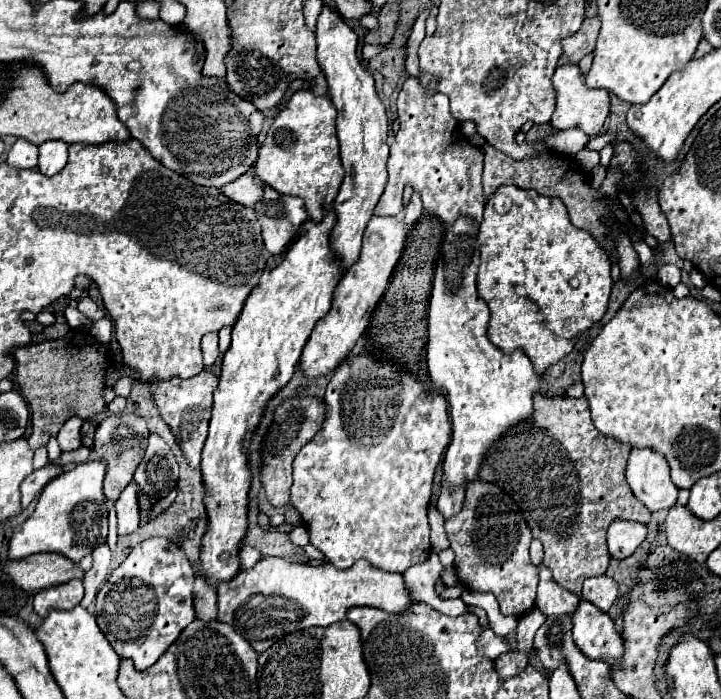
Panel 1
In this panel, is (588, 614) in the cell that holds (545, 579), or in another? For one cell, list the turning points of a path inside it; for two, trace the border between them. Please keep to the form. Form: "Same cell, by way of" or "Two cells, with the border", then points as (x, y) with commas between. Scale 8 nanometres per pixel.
Two cells, with the border (570, 615), (570, 613), (574, 612), (574, 609), (577, 607), (578, 601), (580, 601), (581, 598)

